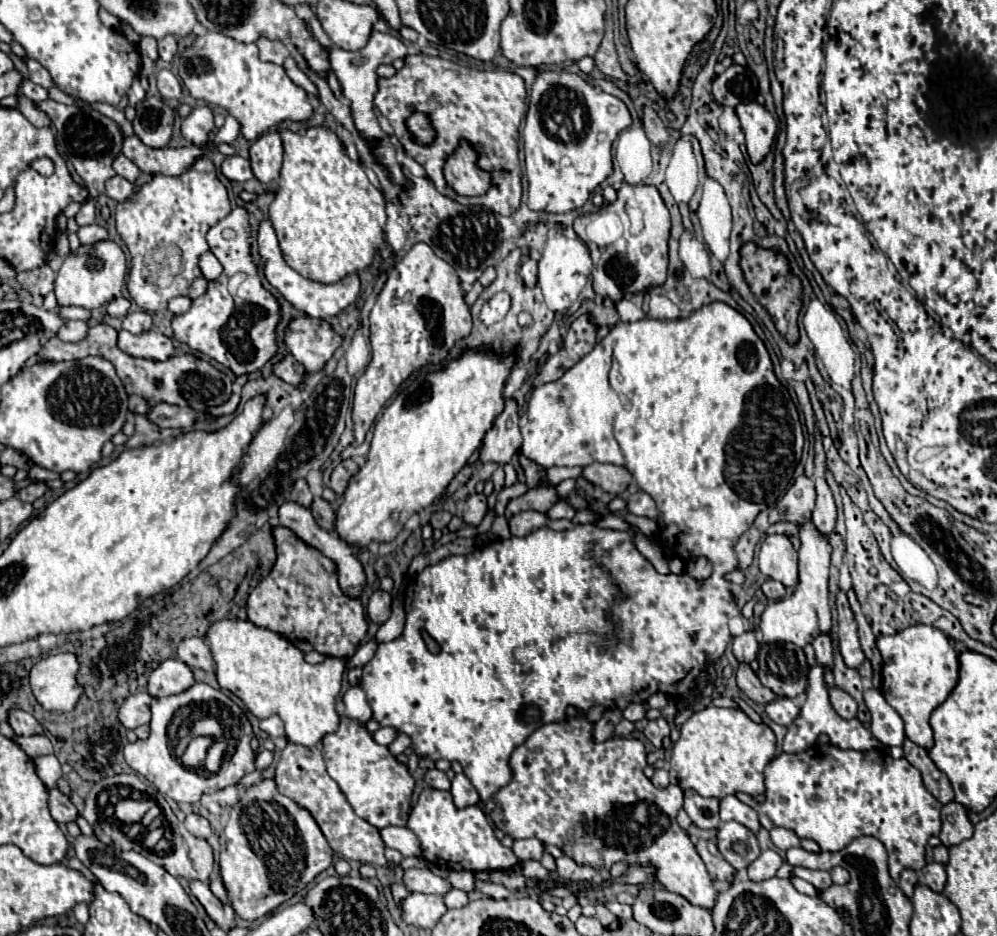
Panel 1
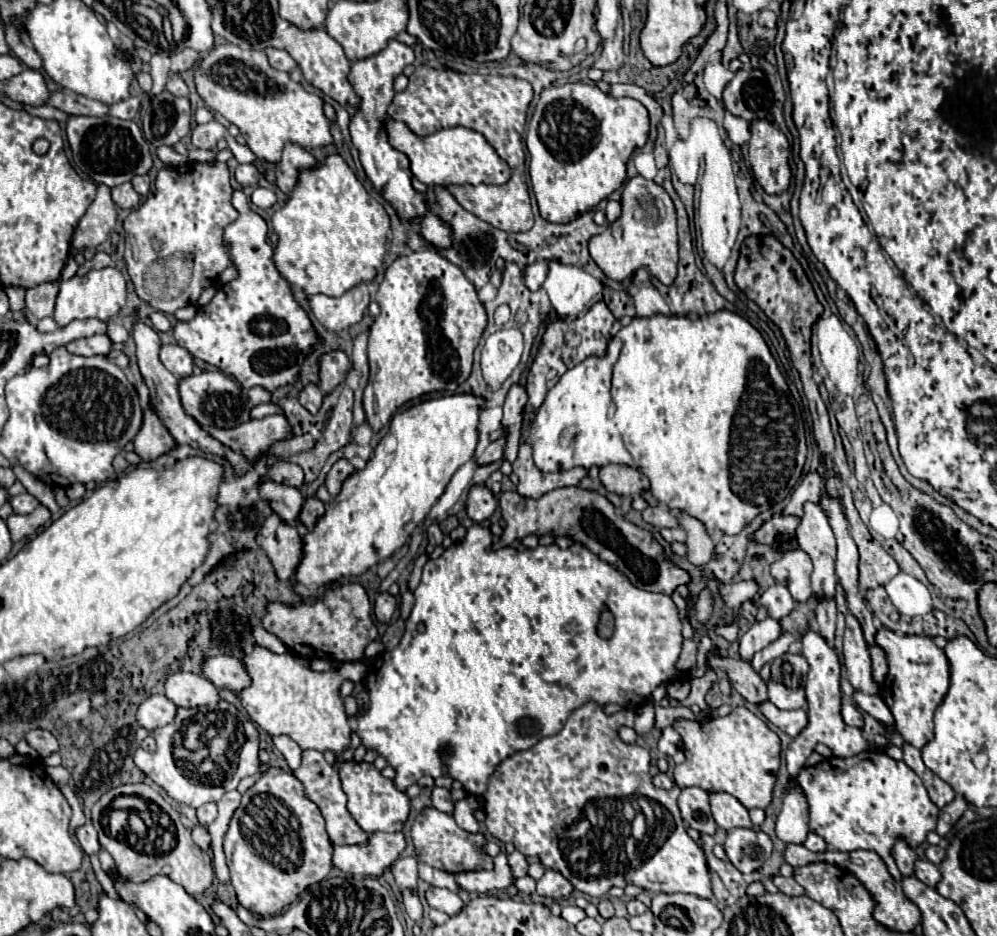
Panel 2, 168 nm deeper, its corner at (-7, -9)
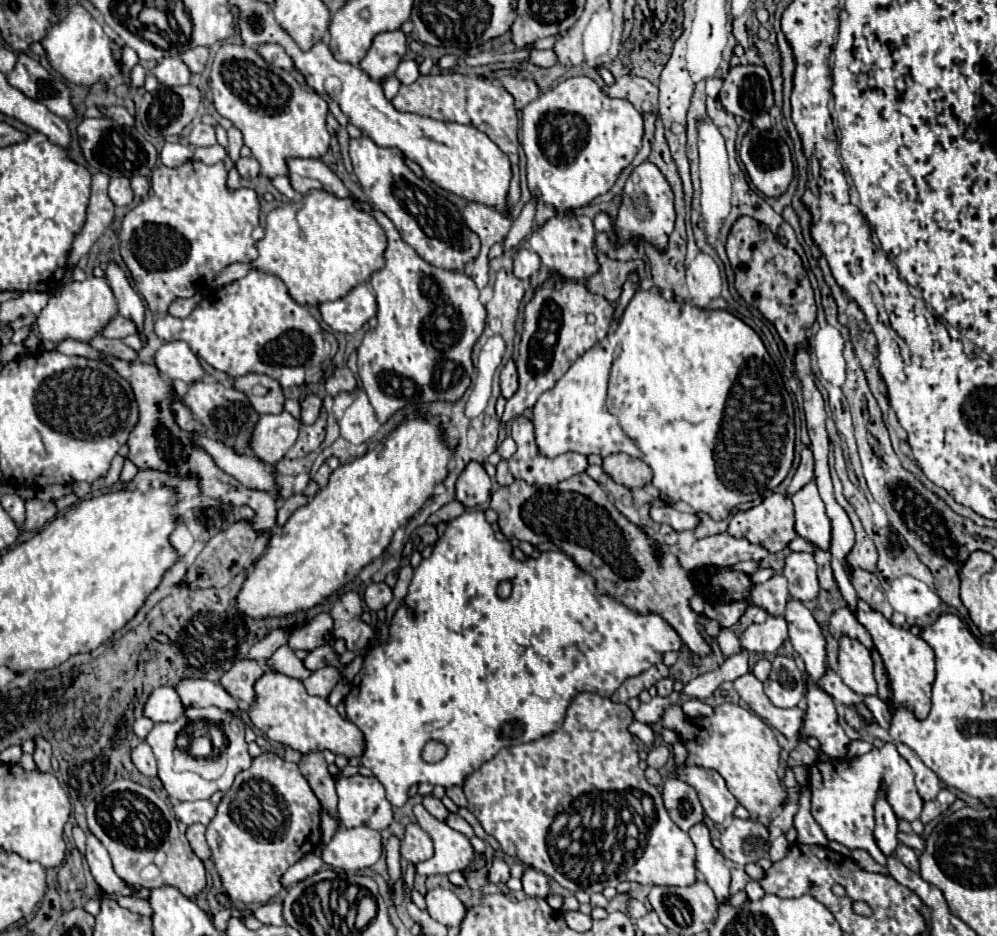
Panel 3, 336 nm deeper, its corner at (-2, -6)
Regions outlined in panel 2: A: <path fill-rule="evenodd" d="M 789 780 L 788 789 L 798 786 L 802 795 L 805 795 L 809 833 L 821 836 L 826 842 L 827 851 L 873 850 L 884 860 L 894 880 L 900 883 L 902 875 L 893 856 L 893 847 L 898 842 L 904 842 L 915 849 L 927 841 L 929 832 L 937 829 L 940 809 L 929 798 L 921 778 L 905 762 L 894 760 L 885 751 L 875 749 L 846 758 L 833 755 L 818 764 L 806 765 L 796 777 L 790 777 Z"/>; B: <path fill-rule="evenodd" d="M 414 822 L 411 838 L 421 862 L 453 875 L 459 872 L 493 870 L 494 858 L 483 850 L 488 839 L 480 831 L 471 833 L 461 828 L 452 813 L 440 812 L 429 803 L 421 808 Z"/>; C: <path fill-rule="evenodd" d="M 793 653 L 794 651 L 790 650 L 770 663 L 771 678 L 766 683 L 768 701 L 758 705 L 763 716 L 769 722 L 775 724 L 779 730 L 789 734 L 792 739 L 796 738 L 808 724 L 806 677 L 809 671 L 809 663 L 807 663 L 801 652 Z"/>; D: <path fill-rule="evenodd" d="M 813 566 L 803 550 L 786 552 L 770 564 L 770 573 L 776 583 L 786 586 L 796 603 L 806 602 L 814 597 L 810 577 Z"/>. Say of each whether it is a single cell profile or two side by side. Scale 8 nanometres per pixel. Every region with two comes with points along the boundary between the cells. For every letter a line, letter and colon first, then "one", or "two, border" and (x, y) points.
A: one
B: one
C: two, border (768, 701), (781, 709), (805, 708)
D: one

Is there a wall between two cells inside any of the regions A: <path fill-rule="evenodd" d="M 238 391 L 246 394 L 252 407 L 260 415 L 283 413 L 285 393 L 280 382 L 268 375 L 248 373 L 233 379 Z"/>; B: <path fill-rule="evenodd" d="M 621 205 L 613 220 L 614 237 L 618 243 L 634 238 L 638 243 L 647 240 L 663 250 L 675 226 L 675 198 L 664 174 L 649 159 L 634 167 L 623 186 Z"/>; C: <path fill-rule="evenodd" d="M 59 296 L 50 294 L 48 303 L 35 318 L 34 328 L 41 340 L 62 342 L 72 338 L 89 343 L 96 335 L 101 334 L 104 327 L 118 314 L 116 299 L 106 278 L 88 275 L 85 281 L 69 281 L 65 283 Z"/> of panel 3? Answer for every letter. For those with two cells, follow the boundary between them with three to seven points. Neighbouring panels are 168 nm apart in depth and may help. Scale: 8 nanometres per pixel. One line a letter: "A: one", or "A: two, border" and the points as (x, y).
A: one
B: one
C: one

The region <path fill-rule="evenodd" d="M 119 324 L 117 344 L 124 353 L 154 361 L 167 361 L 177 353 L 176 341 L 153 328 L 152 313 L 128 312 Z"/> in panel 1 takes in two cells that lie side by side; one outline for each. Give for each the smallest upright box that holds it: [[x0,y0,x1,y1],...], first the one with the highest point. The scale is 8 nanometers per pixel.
[[119,310,153,335],[117,328,177,361]]

